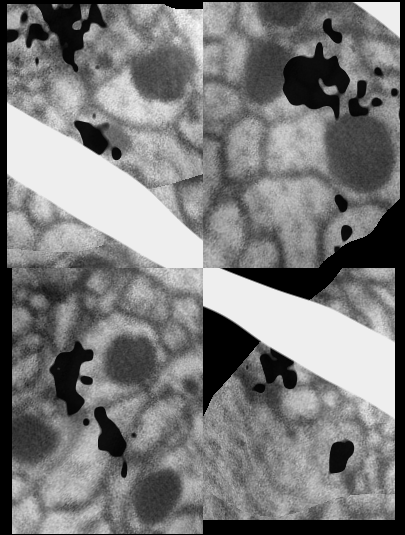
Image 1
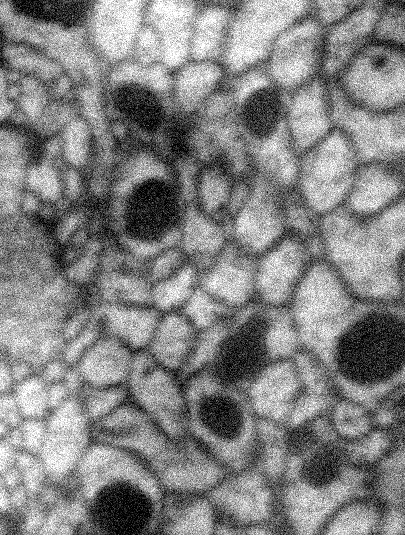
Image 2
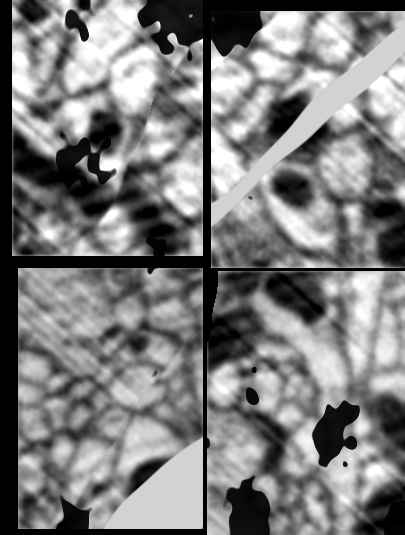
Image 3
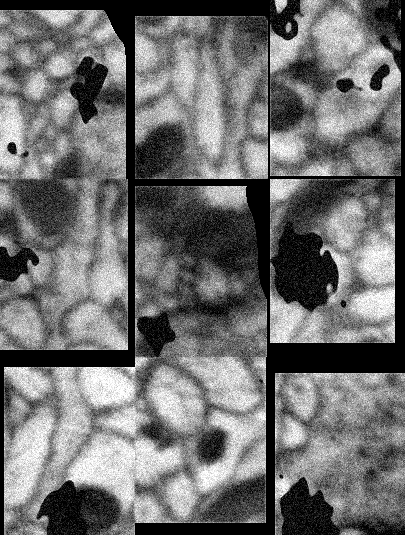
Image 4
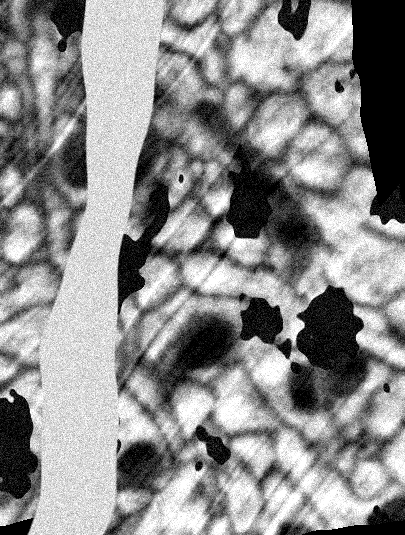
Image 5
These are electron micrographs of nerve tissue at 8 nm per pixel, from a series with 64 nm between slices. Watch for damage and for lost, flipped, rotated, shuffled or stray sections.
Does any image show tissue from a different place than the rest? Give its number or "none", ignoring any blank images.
none

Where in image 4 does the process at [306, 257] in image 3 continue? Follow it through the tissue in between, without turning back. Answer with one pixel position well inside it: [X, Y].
[376, 161]

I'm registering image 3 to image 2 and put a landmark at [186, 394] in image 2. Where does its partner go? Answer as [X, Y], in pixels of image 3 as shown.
[243, 148]

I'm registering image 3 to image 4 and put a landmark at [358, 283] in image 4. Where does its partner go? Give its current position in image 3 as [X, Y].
[301, 51]

